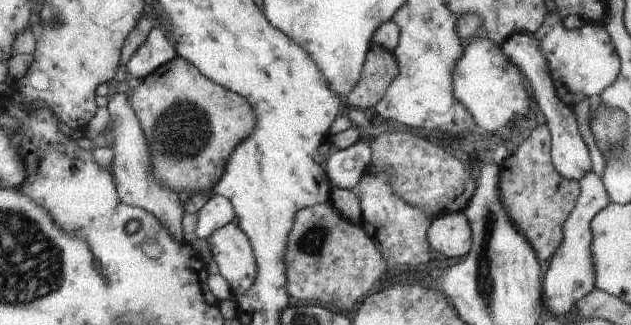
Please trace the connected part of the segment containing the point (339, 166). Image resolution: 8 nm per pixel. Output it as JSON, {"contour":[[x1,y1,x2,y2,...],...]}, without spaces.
{"contour":[[362,135,359,140,346,149,331,149,329,154,325,154,323,168,329,178,331,187,350,190,356,186,362,174,366,170,366,166,371,163,372,148,370,138]]}

